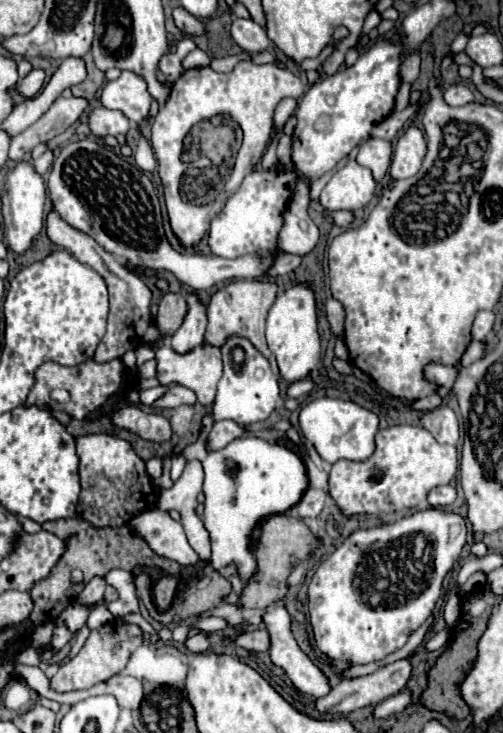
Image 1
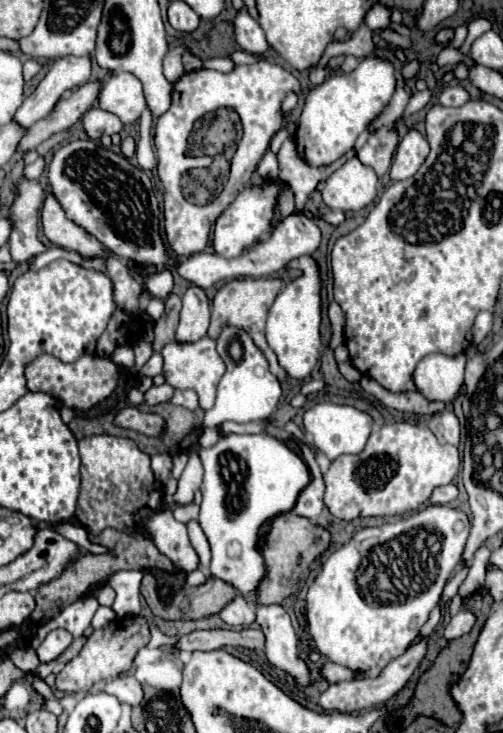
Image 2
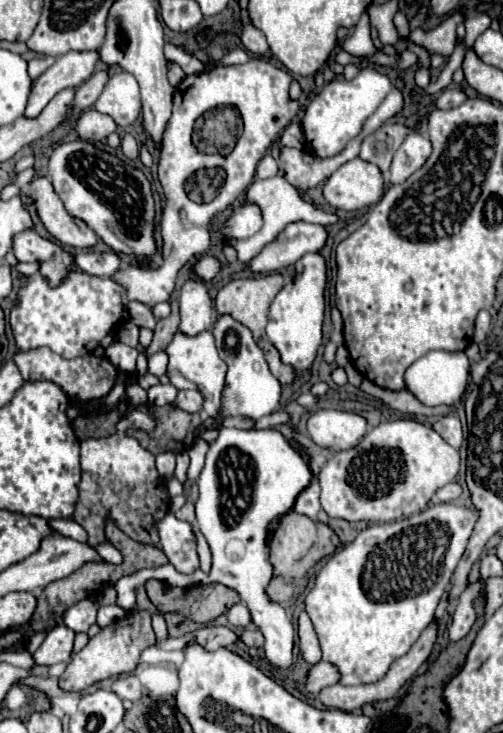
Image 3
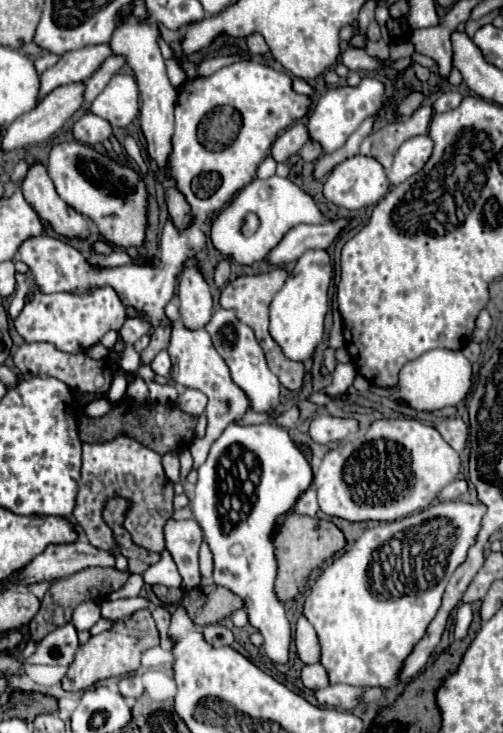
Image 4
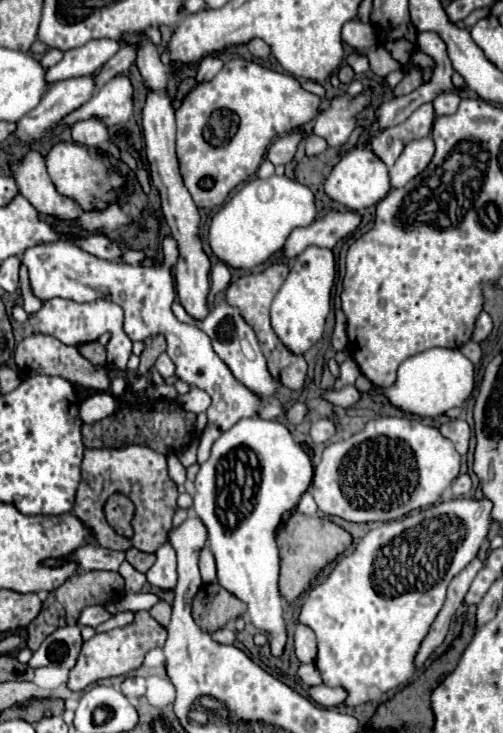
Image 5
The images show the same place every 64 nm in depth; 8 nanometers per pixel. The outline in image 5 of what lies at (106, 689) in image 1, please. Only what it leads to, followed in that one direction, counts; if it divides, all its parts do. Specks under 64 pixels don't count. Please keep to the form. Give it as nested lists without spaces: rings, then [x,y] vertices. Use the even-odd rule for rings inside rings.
[[[138,676],[126,678],[126,680],[122,682],[122,692],[124,692],[128,698],[140,698],[140,696],[144,696],[144,692],[146,692],[144,678],[138,678]]]

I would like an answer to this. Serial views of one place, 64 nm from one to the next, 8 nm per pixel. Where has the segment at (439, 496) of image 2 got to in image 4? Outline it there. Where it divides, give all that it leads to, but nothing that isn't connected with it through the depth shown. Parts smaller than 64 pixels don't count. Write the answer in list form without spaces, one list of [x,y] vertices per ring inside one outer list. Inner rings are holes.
[[[454,480],[442,490],[442,500],[458,500],[468,490],[466,480]]]

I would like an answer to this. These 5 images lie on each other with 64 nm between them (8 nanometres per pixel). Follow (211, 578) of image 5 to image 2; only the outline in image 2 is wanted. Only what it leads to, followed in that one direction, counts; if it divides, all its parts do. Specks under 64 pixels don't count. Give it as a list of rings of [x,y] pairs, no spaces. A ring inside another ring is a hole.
[[[188,522],[188,536],[190,536],[190,542],[198,554],[199,564],[202,568],[208,568],[210,566],[210,546],[208,546],[208,540],[204,536],[204,532],[200,530],[198,522]]]

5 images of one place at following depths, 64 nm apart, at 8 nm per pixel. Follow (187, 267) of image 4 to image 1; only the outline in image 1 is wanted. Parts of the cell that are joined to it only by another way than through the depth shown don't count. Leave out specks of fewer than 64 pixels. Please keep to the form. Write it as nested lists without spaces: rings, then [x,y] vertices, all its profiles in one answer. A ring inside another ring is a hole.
[[[192,292],[192,294],[188,294],[186,300],[188,300],[188,312],[186,312],[184,324],[174,332],[174,336],[170,340],[172,348],[180,354],[188,352],[194,346],[204,342],[204,332],[206,332],[206,324],[208,324],[206,306],[200,302],[198,294]]]

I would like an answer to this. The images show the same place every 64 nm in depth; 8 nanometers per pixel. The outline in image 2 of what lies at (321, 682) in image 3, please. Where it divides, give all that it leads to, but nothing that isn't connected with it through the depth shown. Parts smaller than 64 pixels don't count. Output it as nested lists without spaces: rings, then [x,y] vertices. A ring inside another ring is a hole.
[[[330,660],[324,662],[322,670],[320,670],[320,676],[328,682],[328,684],[336,684],[336,682],[342,682],[342,680],[350,680],[354,676],[352,670],[340,666],[340,664],[334,664]]]

